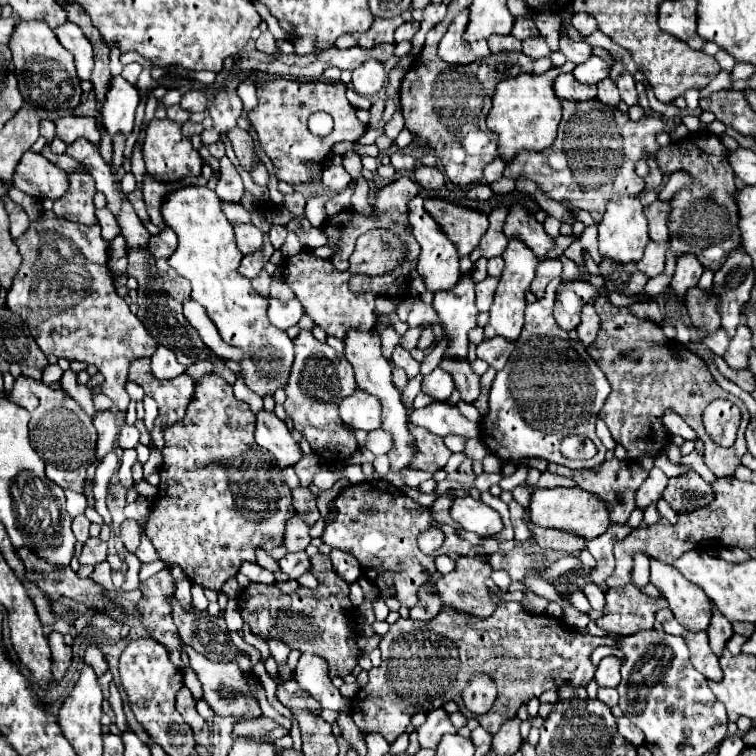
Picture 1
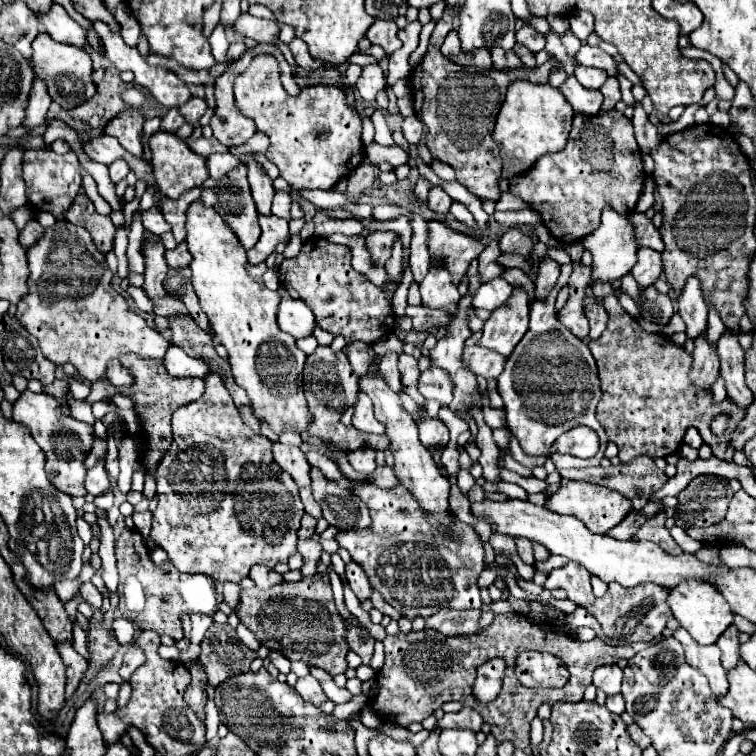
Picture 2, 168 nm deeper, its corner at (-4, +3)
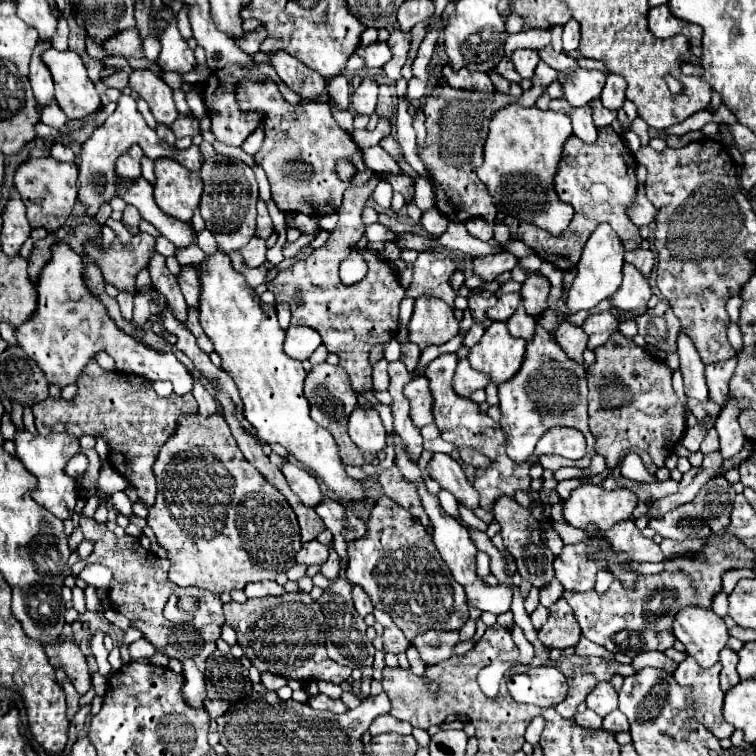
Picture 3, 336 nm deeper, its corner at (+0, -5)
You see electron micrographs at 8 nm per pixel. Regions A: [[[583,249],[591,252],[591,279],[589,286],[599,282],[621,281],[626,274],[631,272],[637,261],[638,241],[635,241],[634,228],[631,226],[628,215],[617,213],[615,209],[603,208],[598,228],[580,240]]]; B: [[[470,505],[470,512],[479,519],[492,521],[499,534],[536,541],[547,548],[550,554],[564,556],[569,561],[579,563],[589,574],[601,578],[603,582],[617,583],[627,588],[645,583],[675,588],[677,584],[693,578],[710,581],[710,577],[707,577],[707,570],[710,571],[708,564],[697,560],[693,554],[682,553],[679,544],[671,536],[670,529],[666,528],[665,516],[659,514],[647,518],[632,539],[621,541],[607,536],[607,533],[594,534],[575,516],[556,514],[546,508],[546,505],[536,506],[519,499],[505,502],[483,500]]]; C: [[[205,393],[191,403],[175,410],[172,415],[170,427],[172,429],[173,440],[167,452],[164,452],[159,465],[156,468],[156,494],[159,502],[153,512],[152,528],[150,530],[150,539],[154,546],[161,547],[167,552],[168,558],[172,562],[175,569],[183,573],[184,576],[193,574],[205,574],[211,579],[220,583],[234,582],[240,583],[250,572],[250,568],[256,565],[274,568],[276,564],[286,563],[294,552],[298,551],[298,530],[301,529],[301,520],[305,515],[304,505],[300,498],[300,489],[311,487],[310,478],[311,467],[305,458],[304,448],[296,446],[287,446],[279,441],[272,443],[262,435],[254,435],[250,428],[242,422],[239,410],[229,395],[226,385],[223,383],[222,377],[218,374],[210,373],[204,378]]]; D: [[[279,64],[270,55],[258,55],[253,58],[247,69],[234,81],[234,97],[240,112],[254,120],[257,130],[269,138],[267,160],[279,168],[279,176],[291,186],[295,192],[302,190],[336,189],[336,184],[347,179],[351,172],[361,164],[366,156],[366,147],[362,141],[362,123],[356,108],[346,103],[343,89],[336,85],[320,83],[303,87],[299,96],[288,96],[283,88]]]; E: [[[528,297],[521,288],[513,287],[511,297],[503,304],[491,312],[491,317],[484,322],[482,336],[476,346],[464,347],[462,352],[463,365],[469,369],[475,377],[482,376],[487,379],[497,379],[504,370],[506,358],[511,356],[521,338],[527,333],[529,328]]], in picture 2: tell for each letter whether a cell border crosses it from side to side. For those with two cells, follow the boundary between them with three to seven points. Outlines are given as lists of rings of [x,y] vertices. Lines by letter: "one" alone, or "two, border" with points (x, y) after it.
A: one
B: two, border (632, 539), (651, 540), (669, 554), (682, 553)
C: two, border (272, 443), (272, 459), (290, 476), (299, 489)
D: one
E: two, border (477, 345), (492, 349), (505, 358)

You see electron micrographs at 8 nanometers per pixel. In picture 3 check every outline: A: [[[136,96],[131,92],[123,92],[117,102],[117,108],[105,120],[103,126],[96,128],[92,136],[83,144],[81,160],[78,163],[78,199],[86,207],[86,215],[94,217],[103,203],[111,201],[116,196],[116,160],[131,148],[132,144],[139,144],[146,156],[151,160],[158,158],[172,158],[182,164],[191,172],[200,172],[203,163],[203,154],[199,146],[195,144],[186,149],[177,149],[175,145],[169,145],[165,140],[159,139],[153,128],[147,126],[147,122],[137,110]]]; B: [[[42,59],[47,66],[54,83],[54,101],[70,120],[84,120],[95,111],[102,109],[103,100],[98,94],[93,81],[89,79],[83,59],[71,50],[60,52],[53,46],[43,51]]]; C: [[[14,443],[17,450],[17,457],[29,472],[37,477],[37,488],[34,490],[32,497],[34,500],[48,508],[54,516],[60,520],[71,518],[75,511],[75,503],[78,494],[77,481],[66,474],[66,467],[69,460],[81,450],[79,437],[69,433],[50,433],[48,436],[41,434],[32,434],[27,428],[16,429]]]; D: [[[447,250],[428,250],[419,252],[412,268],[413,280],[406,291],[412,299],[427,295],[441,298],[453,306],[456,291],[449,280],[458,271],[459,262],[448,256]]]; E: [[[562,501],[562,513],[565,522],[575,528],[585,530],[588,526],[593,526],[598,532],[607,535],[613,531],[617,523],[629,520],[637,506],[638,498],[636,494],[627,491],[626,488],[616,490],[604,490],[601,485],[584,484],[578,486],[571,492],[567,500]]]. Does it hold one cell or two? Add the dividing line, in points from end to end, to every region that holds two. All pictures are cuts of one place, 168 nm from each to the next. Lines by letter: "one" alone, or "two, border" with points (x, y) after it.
A: one
B: one
C: one
D: one
E: one

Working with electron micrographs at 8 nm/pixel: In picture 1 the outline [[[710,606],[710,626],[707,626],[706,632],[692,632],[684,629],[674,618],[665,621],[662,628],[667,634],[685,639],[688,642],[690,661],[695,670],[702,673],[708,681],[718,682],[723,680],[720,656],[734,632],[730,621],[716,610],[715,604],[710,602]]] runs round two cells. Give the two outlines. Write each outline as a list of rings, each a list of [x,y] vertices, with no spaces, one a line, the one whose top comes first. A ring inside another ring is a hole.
[[[710,602],[710,606],[710,626],[707,626],[706,634],[713,653],[715,653],[717,657],[720,657],[724,648],[726,648],[726,642],[734,635],[734,632],[730,621],[720,614],[719,610],[716,610],[715,604]]]
[[[674,618],[665,621],[662,628],[667,634],[680,636],[688,642],[690,661],[696,671],[702,673],[708,681],[718,682],[723,680],[720,657],[713,653],[706,632],[692,632],[684,629]]]

